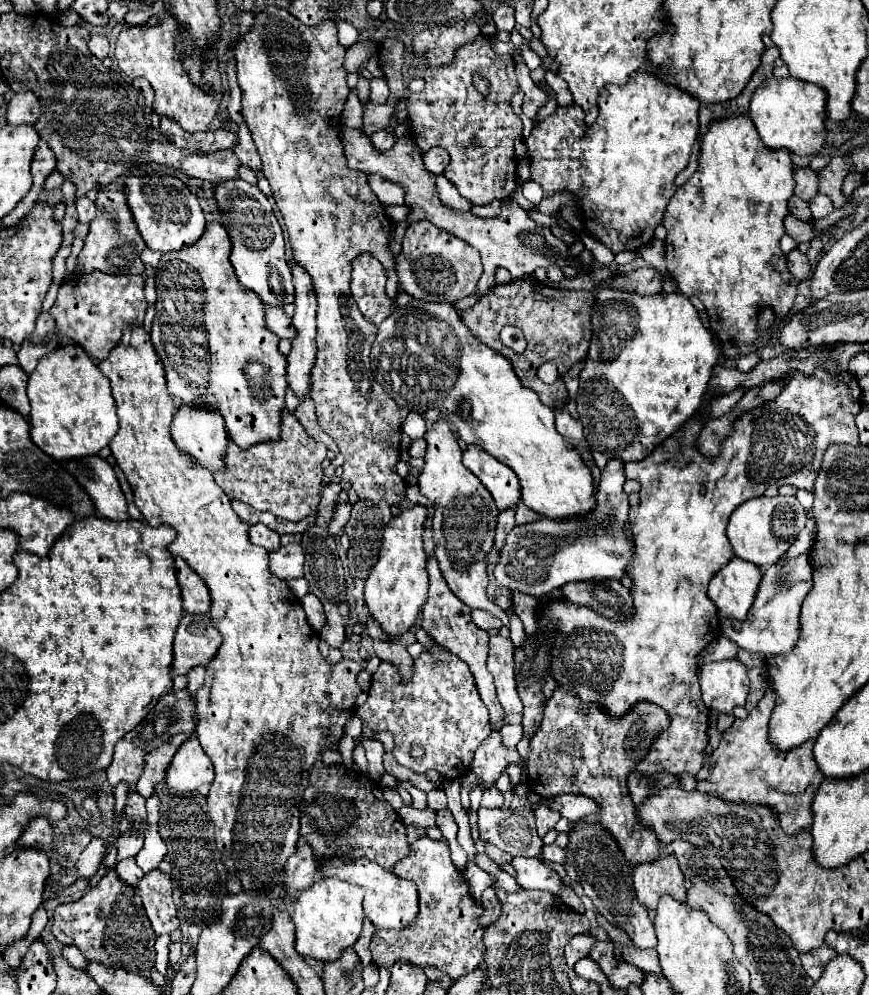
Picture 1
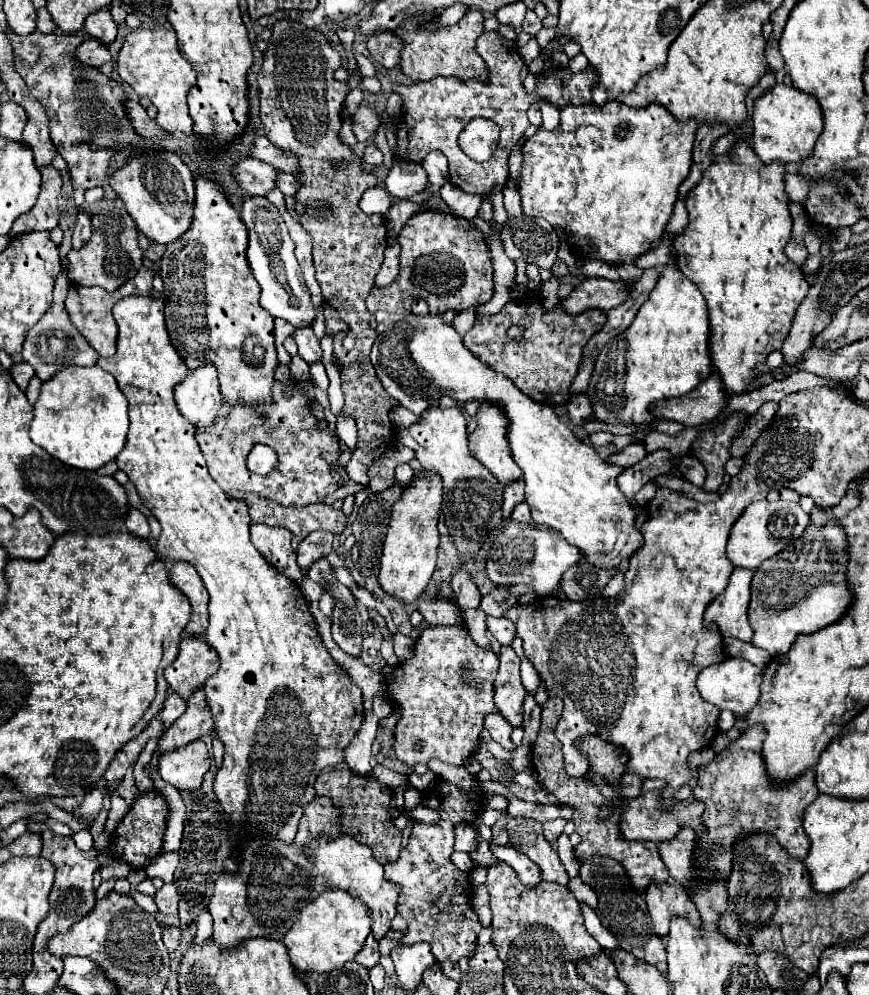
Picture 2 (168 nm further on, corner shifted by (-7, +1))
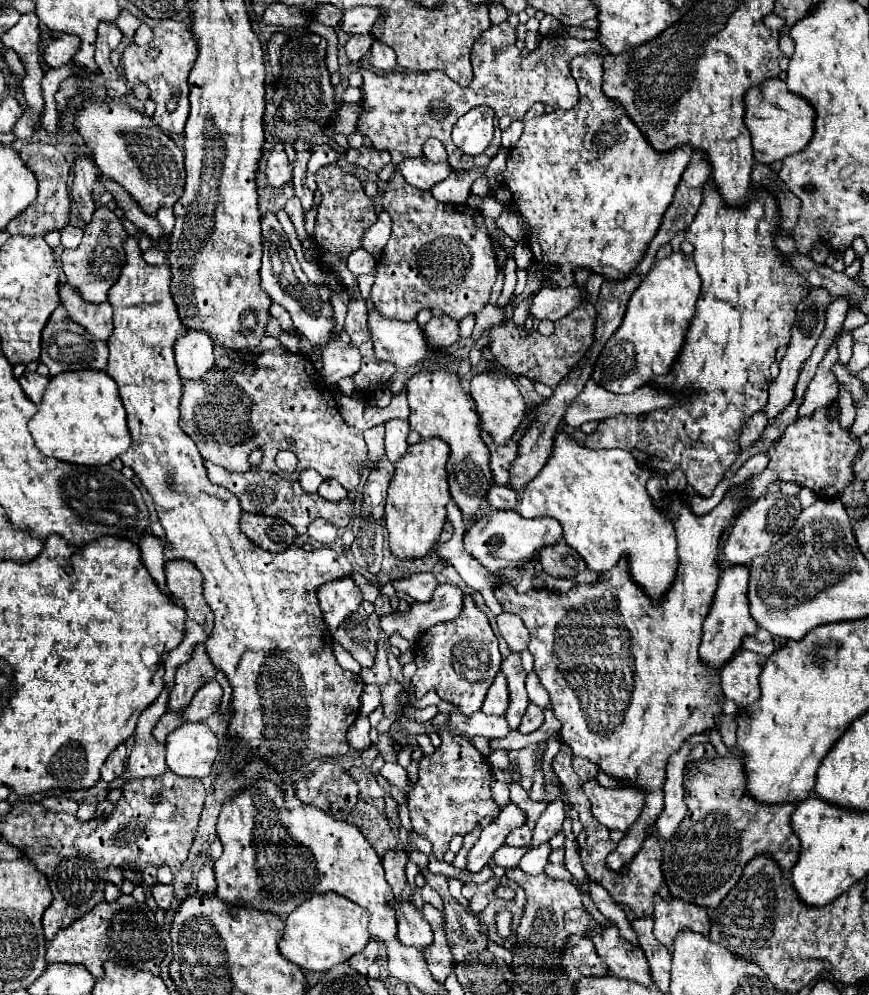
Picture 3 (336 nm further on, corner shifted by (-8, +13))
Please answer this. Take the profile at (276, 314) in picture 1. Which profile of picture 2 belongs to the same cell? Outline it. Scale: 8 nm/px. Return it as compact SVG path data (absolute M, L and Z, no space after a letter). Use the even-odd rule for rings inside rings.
M296 329L292 333L292 337L294 337L296 345L298 345L298 355L304 361L312 363L312 361L320 361L322 359L322 349L320 349L320 343L318 343L318 339L316 339L312 329Z

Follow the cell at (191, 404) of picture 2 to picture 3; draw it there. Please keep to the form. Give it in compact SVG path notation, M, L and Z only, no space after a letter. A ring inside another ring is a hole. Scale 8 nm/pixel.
M187 329L187 333L175 341L175 361L183 379L203 377L215 363L213 339L201 329Z

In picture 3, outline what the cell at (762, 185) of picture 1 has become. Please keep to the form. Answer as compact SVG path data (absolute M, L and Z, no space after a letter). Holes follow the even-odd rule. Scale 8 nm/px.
M713 183L705 185L703 203L687 227L687 241L695 245L693 259L703 281L701 295L697 301L697 311L687 329L687 341L683 343L683 353L675 361L675 369L663 377L655 377L651 385L663 385L663 389L675 389L681 395L681 403L671 409L657 409L647 415L619 415L603 419L597 429L587 435L587 449L623 449L629 451L637 463L651 471L671 473L681 469L687 483L701 495L711 497L715 485L725 477L725 471L737 461L741 449L737 447L739 433L745 421L763 411L767 405L767 389L771 385L769 365L775 361L779 347L789 345L791 325L795 321L795 311L799 301L807 295L807 281L791 269L783 255L775 249L775 227L779 225L777 199L769 191L751 191L749 203L739 209L727 209L717 187Z

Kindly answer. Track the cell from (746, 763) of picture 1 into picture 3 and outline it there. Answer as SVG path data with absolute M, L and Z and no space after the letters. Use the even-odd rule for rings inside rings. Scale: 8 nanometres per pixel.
M729 751L727 757L717 757L713 761L703 759L697 763L687 765L685 769L685 805L687 815L681 821L675 835L663 843L663 877L669 887L669 893L677 899L691 901L705 909L715 909L723 897L739 883L743 875L743 865L757 855L767 853L773 861L789 873L799 855L799 839L791 829L791 815L795 805L781 803L781 805L765 805L755 801L745 789L745 771L743 771L743 757L739 751Z

